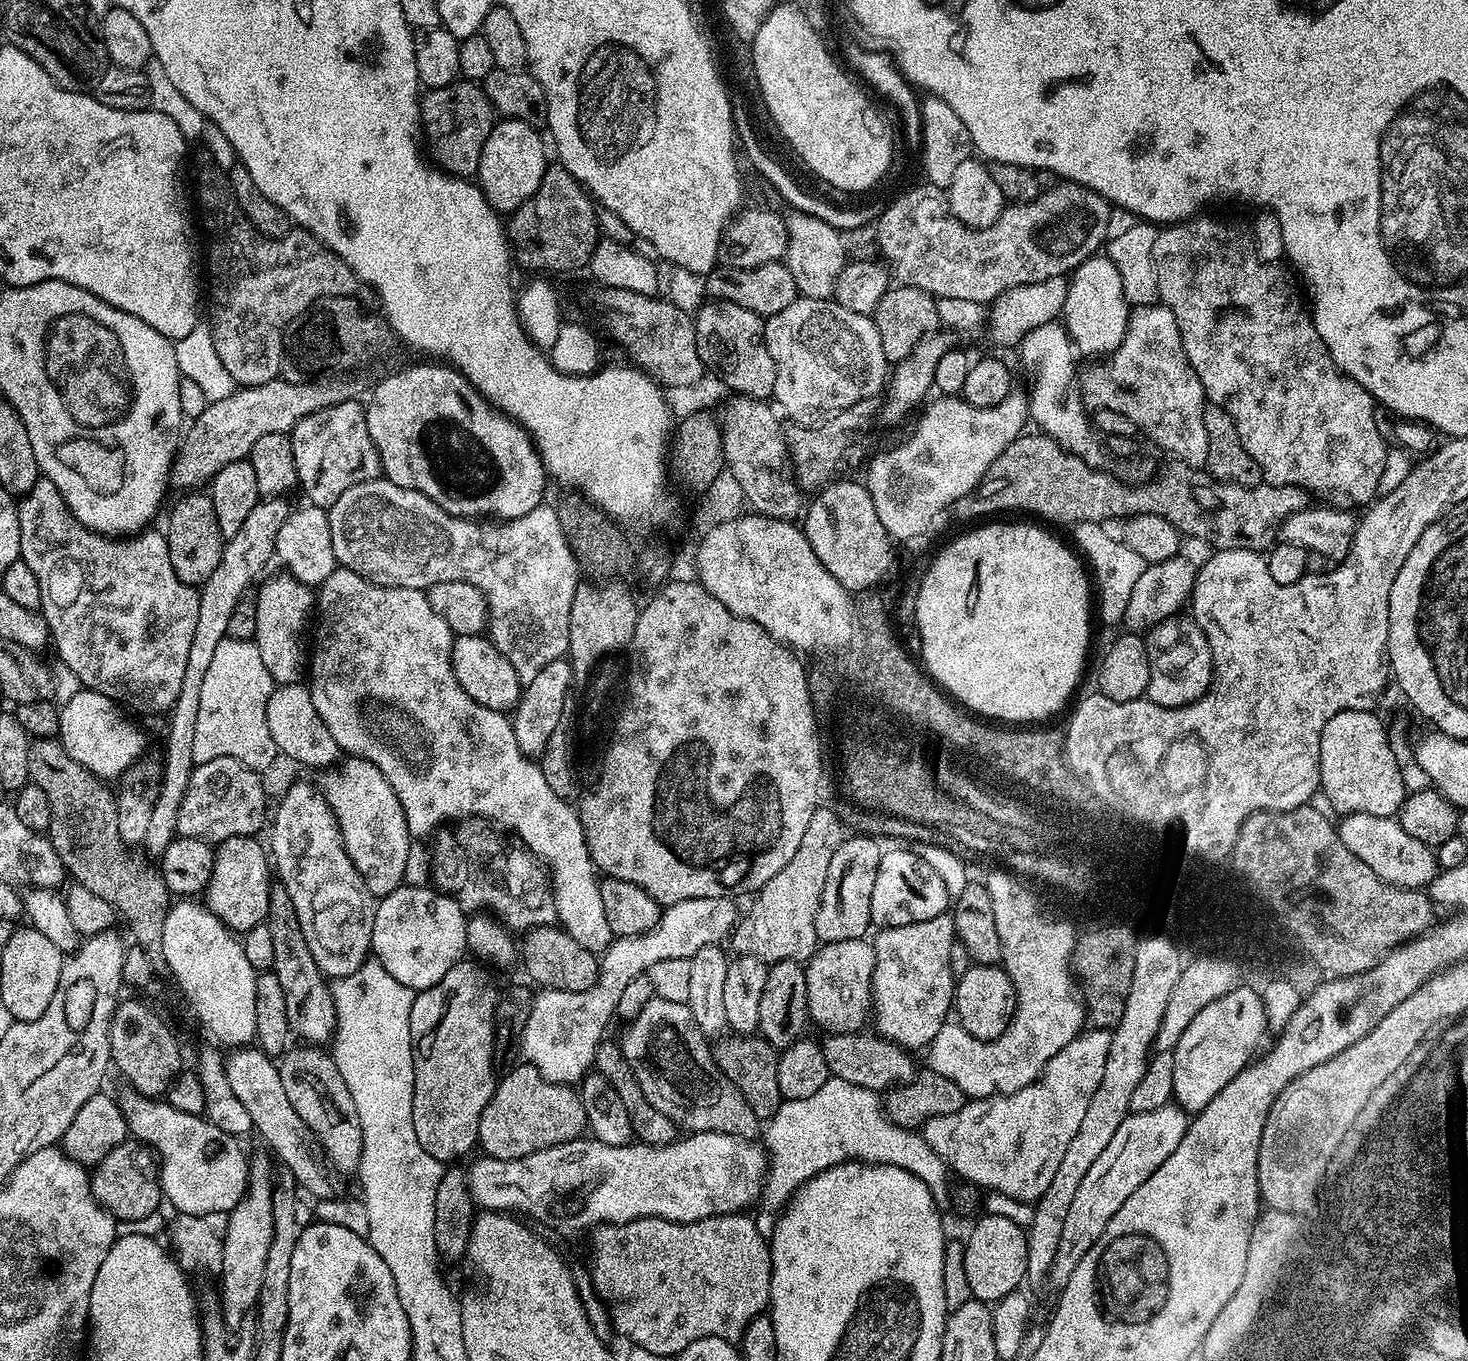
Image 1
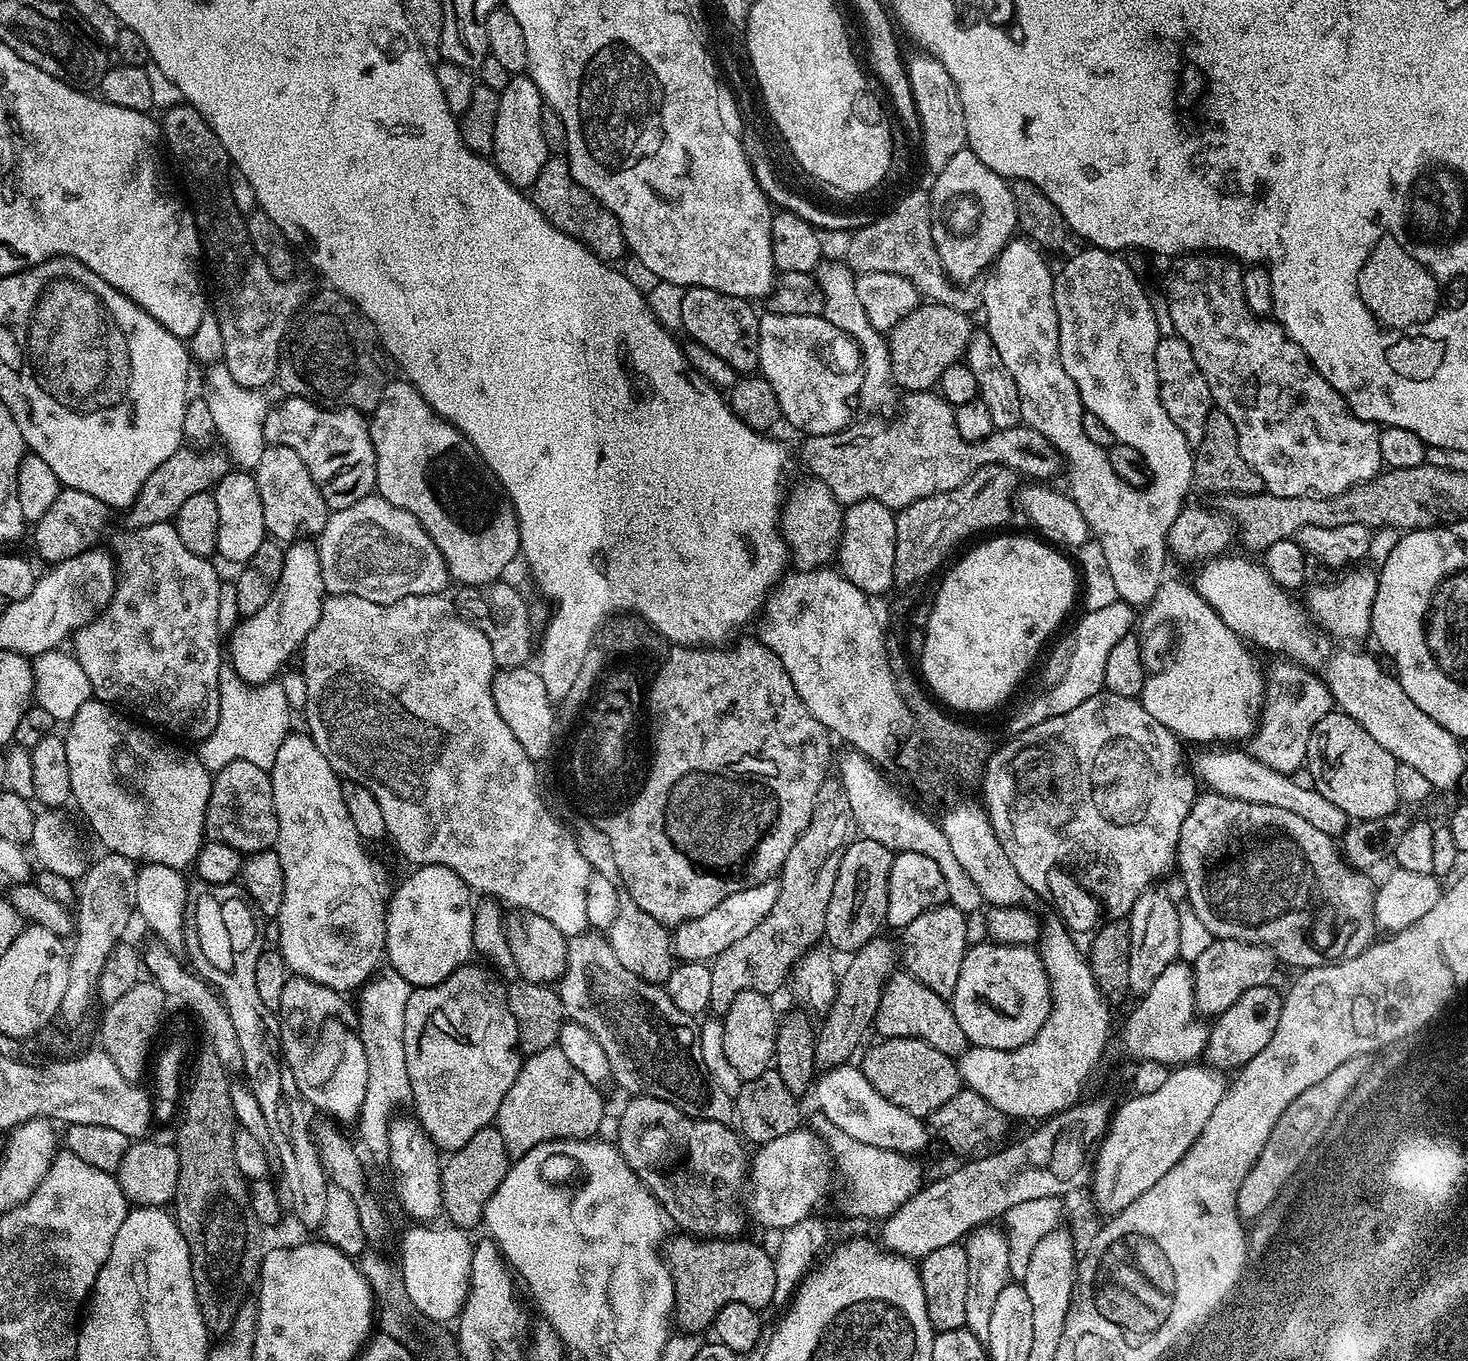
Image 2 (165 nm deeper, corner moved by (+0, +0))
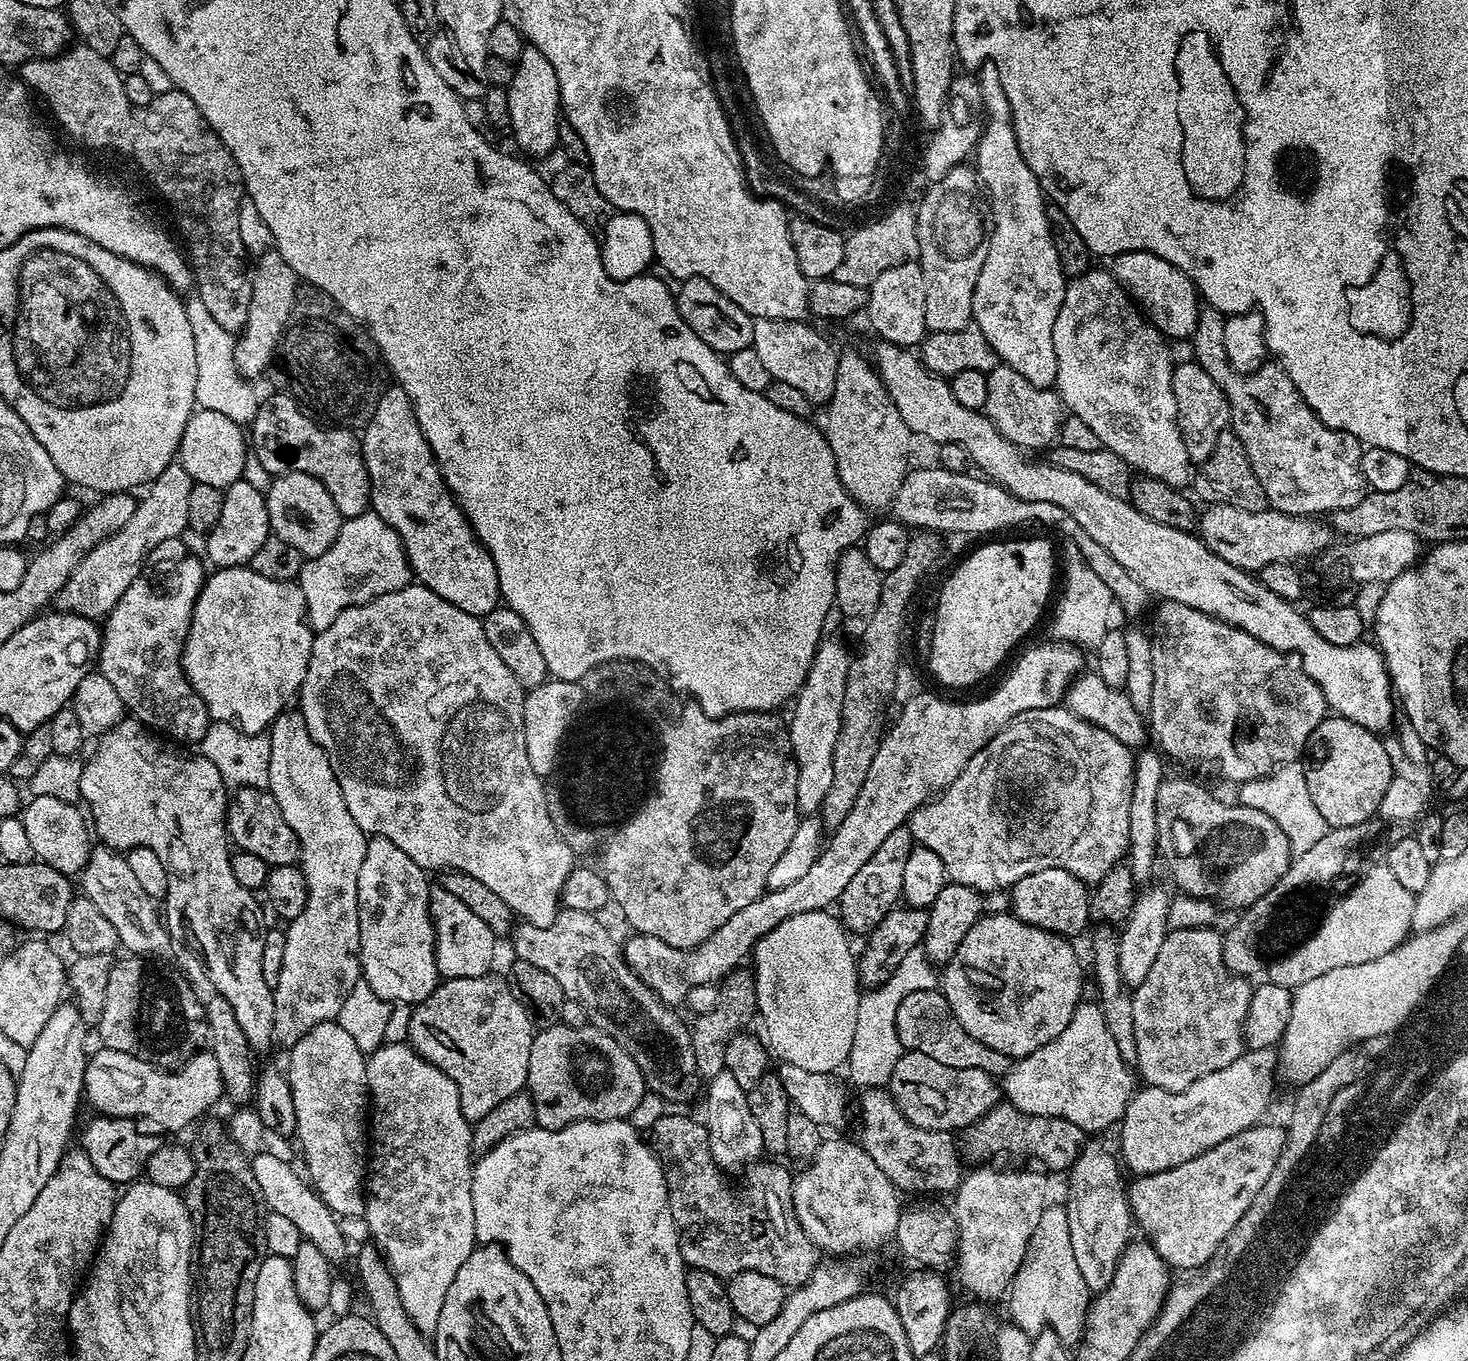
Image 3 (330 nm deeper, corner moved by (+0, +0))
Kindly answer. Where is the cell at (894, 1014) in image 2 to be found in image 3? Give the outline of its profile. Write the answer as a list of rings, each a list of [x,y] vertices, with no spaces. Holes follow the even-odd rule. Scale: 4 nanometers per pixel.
[[[936,988],[914,990],[914,994],[906,994],[906,998],[902,998],[902,1006],[898,1006],[896,1025],[898,1038],[905,1049],[930,1054],[930,1058],[945,1066],[958,1066],[958,1070],[986,1070],[986,1074],[1002,1078],[1014,1063],[1013,1057],[990,1050],[990,1046],[966,1034],[966,1030],[962,1030],[962,1022],[954,1018],[954,1010],[950,1010],[950,1002],[946,1002],[943,991]]]

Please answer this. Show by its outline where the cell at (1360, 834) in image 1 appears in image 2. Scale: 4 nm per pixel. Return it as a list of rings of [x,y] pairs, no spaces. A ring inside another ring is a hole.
[[[1204,750],[1200,757],[1196,760],[1195,775],[1198,777],[1199,783],[1203,785],[1209,792],[1216,792],[1220,796],[1226,798],[1234,798],[1242,802],[1258,802],[1262,806],[1282,806],[1282,810],[1290,810],[1290,814],[1298,814],[1298,818],[1306,818],[1306,822],[1310,822],[1310,826],[1322,830],[1322,834],[1333,838],[1343,837],[1350,825],[1350,818],[1342,810],[1338,810],[1338,806],[1334,806],[1334,802],[1327,801],[1322,798],[1322,794],[1318,794],[1316,789],[1298,786],[1298,782],[1291,775],[1279,772],[1278,770],[1270,770],[1270,766],[1266,766],[1262,762],[1258,762],[1253,756],[1249,756],[1247,751],[1240,752],[1212,752],[1216,750]]]

